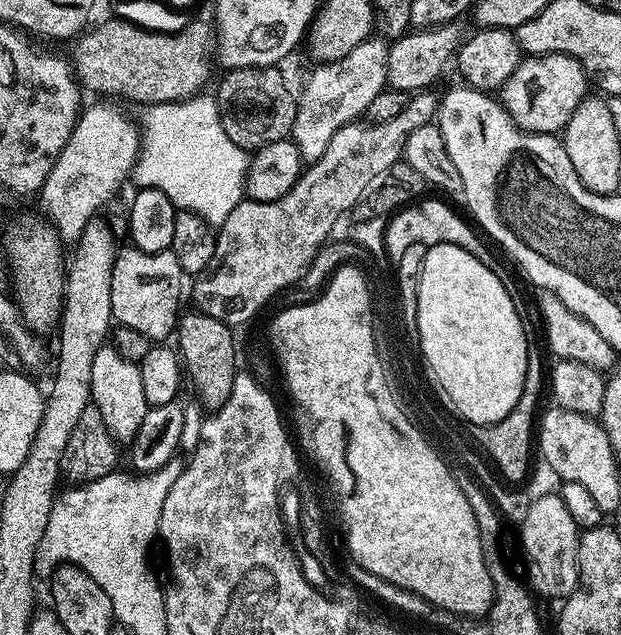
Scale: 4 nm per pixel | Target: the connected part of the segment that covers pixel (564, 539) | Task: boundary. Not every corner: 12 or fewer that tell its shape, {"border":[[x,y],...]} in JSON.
{"border":[[562,493],[535,494],[518,523],[536,595],[579,585],[579,525]]}

